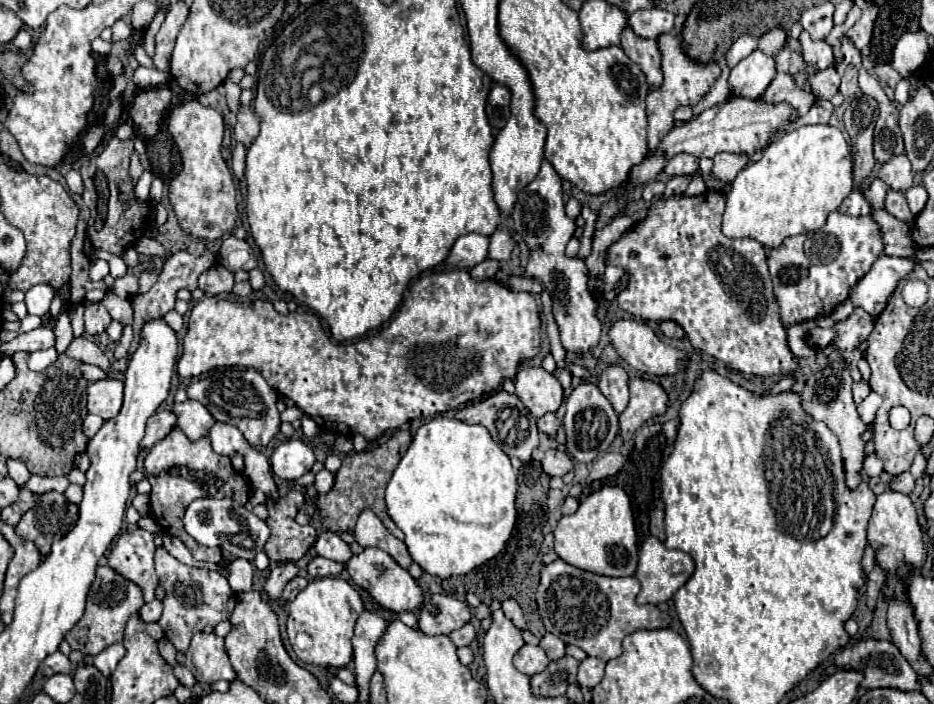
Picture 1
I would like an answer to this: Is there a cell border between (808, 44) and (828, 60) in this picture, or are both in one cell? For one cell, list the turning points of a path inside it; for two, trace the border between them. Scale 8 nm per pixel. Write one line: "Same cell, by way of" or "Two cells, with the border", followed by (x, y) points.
Same cell, by way of (818, 50)

